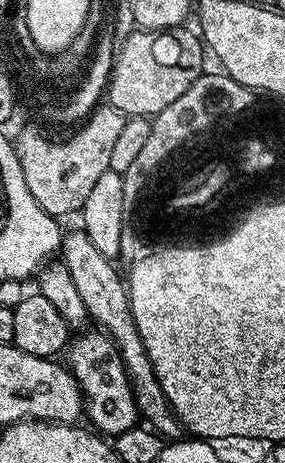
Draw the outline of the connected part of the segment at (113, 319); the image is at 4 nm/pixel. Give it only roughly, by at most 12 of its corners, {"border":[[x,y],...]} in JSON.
{"border":[[83,229],[59,259],[90,320],[119,349],[140,418],[166,440],[183,428],[147,357],[114,260]]}

